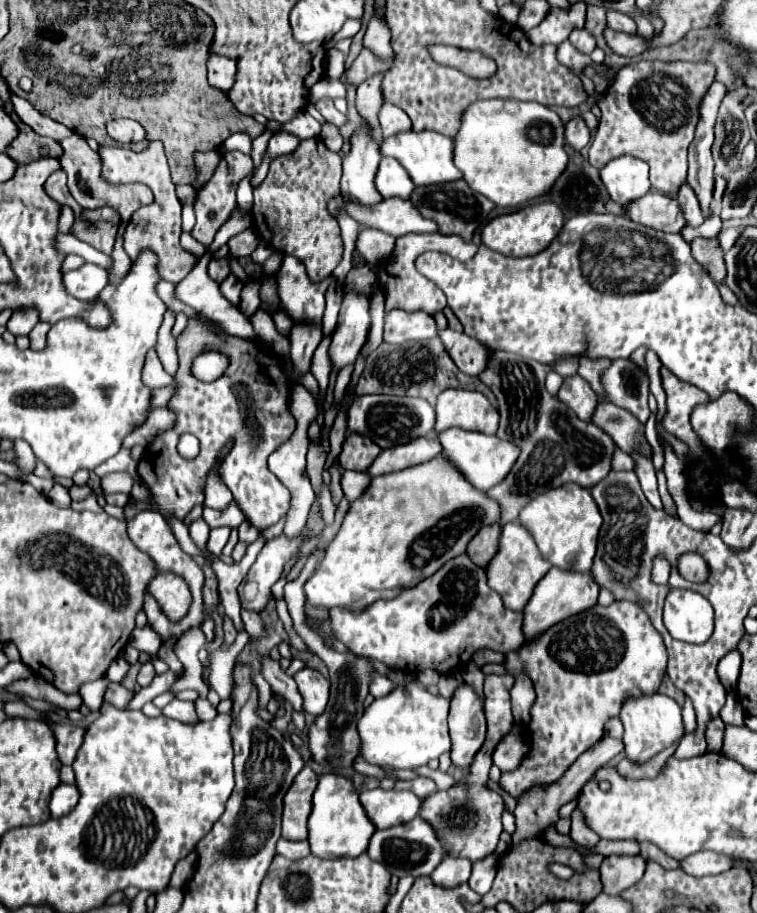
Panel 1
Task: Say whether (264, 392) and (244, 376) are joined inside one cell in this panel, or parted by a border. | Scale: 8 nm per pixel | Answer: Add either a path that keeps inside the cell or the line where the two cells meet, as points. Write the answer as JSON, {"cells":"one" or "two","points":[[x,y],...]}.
{"cells":"one","points":[[255,386]]}

